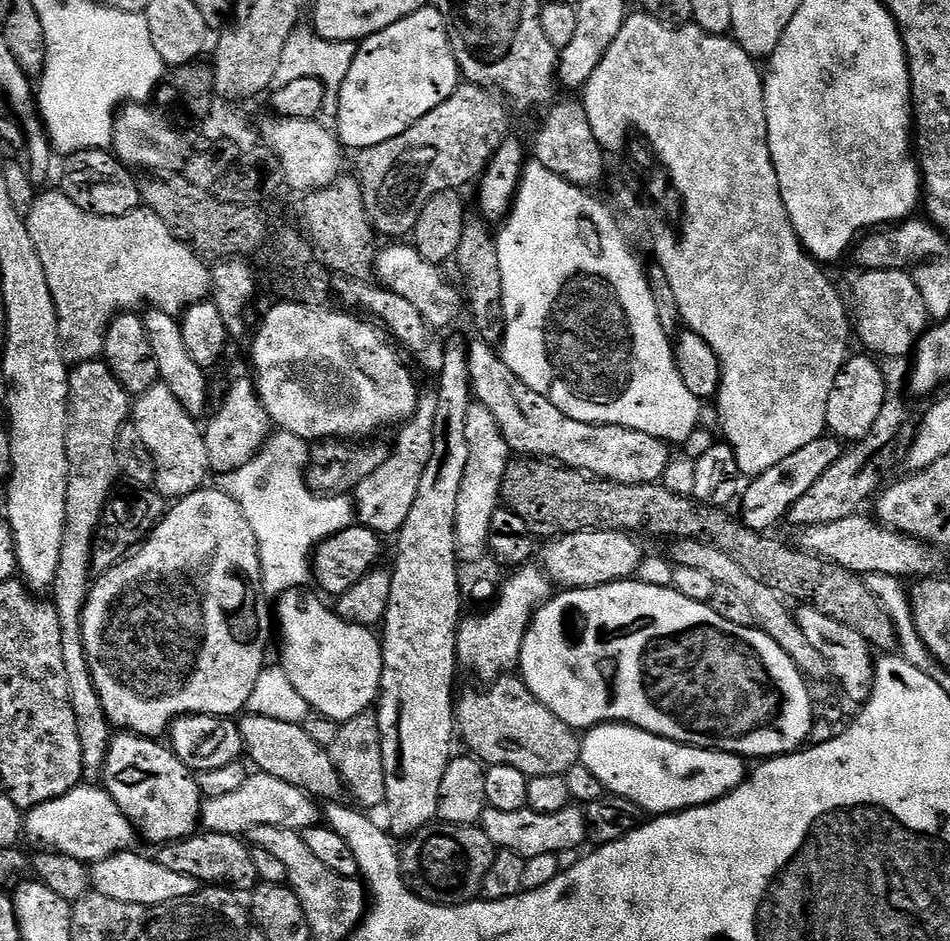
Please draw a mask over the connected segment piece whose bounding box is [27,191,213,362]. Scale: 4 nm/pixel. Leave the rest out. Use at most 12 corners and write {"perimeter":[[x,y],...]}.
{"perimeter":[[65,192],[27,219],[77,361],[139,304],[183,309],[209,265],[141,206]]}

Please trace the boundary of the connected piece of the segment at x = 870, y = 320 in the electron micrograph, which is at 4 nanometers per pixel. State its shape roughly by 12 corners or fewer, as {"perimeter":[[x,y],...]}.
{"perimeter":[[865,271],[858,334],[873,353],[904,356],[930,327],[916,277]]}

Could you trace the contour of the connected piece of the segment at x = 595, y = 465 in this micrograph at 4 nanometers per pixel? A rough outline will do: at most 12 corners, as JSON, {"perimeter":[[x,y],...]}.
{"perimeter":[[480,340],[475,399],[513,453],[615,484],[663,481],[674,459],[643,427],[587,424]]}

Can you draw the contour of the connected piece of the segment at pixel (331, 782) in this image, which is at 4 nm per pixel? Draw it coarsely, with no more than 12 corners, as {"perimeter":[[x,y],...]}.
{"perimeter":[[248,714],[259,771],[316,798],[339,797],[335,759],[307,727]]}

